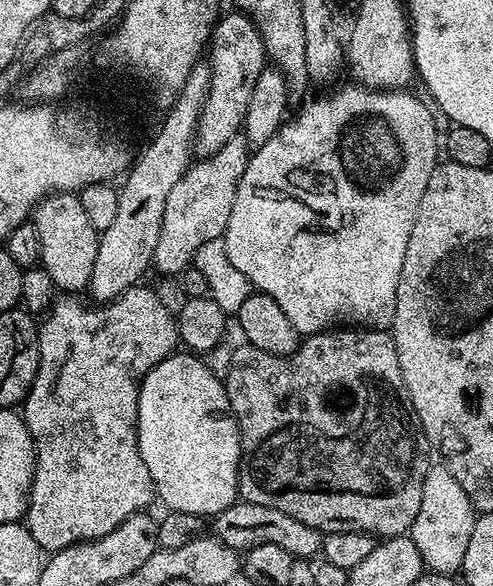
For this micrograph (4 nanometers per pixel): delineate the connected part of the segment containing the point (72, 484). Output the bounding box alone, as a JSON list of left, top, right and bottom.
[23,284,178,552]

